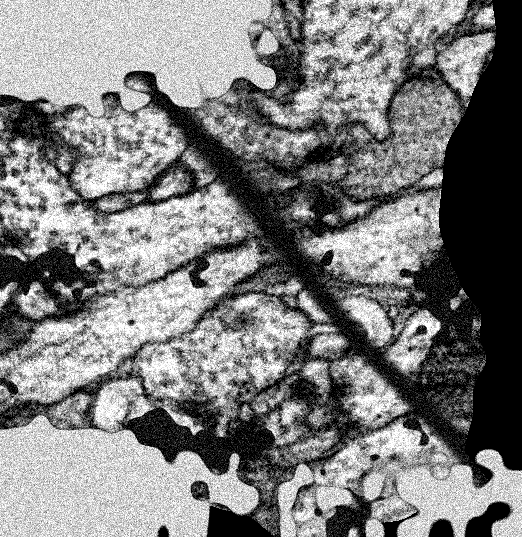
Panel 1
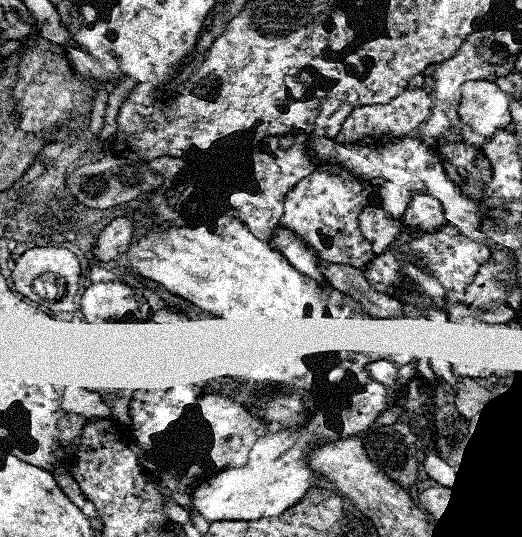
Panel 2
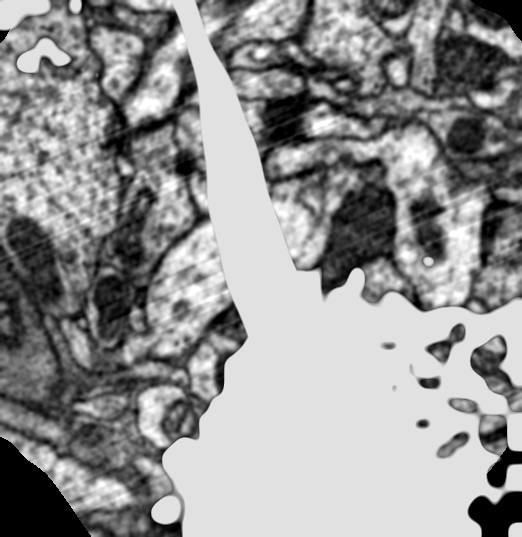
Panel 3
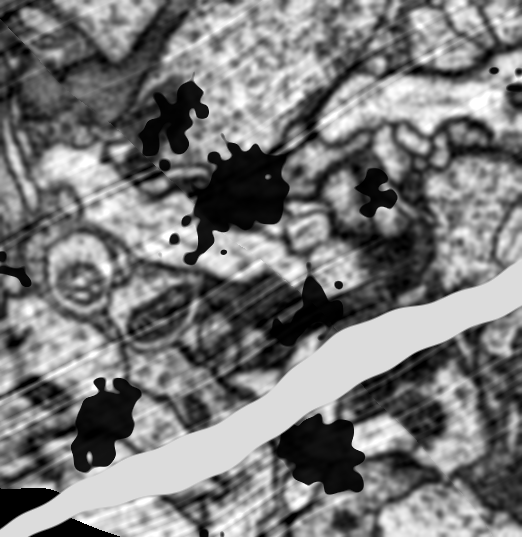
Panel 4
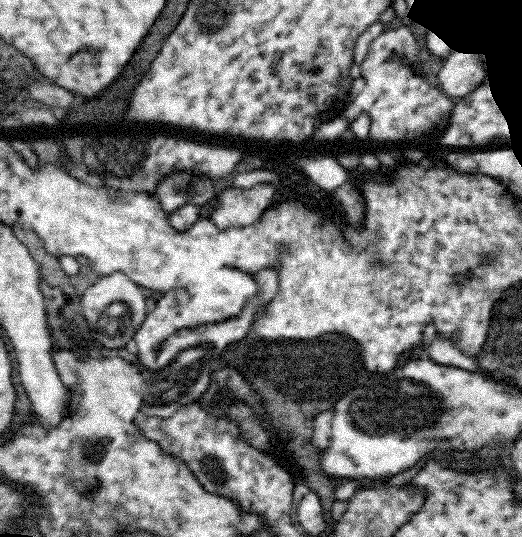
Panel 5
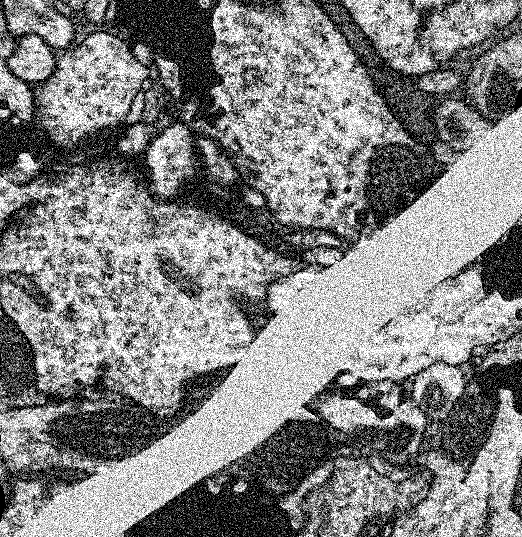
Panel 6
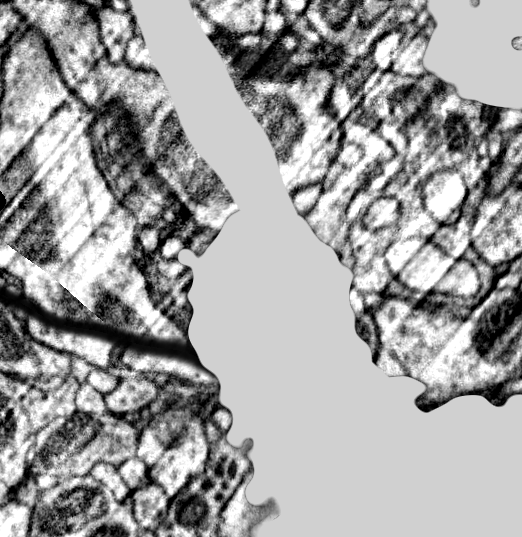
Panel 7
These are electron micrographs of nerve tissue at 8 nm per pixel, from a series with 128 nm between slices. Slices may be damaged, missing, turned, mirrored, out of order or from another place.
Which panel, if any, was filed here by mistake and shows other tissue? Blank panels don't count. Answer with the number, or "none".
7

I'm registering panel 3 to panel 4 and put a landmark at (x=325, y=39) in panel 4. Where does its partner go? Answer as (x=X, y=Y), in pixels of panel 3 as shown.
(x=74, y=96)

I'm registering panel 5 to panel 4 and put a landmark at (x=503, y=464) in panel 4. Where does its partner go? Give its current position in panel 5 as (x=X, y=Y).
(x=476, y=434)

